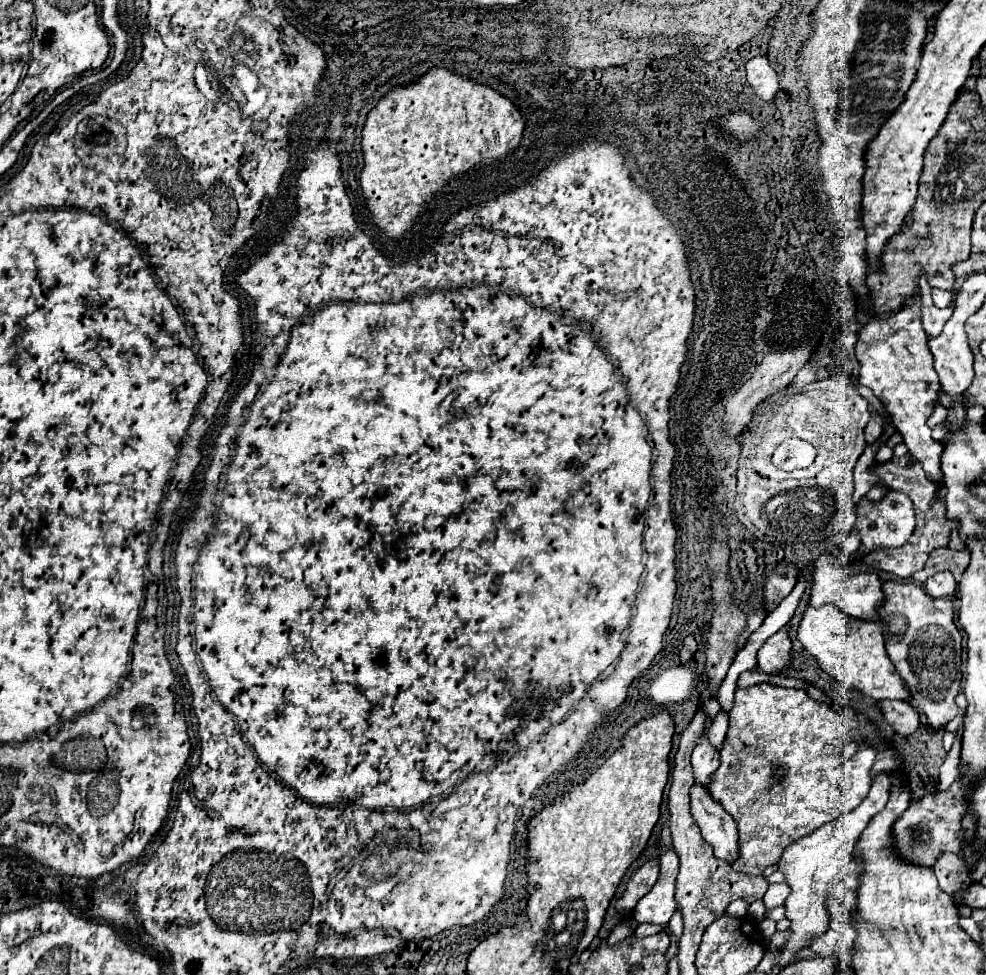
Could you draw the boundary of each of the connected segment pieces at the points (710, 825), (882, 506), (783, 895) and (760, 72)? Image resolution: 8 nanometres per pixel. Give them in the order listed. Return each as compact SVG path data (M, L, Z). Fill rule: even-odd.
M696 784L692 786L690 798L692 816L706 842L714 848L714 856L732 864L738 858L738 830L734 818Z
M888 490L884 494L884 498L878 502L862 498L856 504L856 524L854 524L852 532L860 534L860 546L864 548L866 554L876 552L880 548L898 548L898 546L906 544L906 540L914 532L912 500L904 492L898 492L898 490Z
M786 882L772 884L772 886L768 888L768 892L764 894L764 904L766 904L766 910L770 912L772 908L782 906L786 898L788 898L788 884L786 884Z
M756 56L746 62L746 72L748 72L748 84L752 86L754 94L762 98L764 102L772 102L778 92L778 78L776 72L772 70L770 62L766 56Z

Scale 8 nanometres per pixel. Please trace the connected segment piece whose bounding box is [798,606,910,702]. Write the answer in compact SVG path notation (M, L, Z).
M808 606L798 628L798 640L820 662L824 672L858 688L866 696L874 700L890 698L910 702L908 684L900 678L886 654L880 626L872 626L872 622L850 622L848 618L844 618L844 614L840 614L840 610L836 610L836 606Z

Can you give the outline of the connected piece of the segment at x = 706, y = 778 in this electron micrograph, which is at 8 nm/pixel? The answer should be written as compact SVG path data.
M702 736L698 746L692 752L692 768L694 768L694 780L700 786L708 786L712 774L720 766L720 752L710 746L708 736Z

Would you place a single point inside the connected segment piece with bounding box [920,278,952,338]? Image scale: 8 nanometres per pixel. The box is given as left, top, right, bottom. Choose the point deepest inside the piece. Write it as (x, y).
(933, 319)

